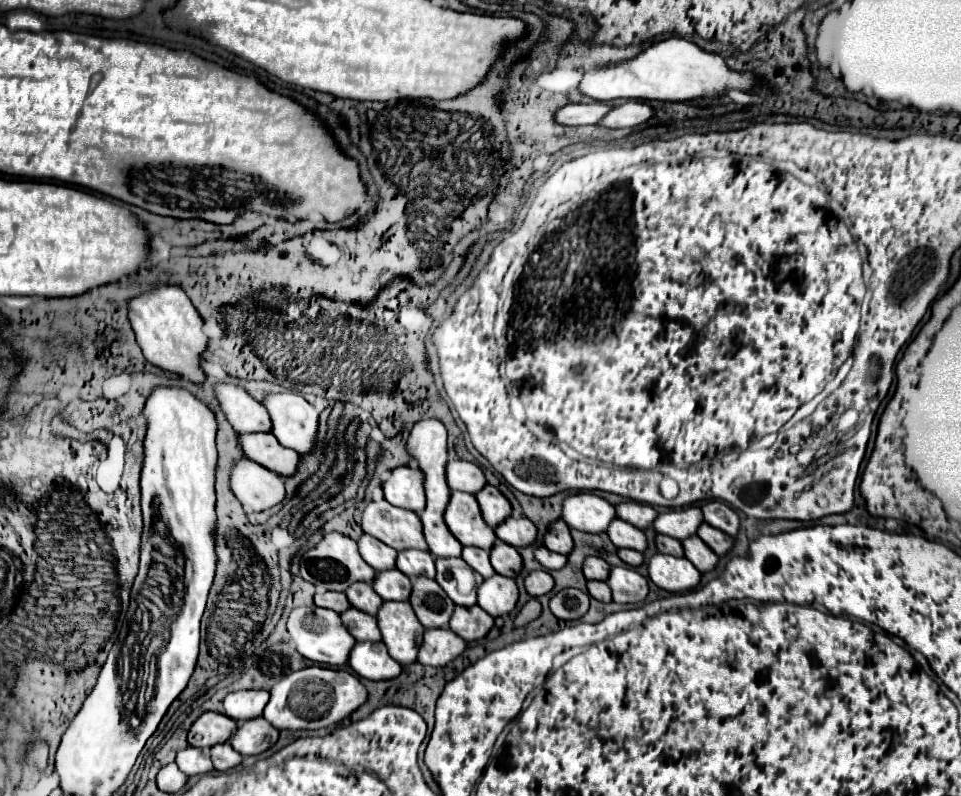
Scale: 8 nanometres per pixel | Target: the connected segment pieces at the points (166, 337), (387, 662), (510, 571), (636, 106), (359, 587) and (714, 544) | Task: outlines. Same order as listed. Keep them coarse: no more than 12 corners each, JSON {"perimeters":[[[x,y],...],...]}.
{"perimeters":[[[181,287],[131,299],[151,365],[205,381],[209,337]],[[357,643],[349,665],[371,681],[403,671],[385,643]],[[503,541],[491,549],[499,575],[517,577],[523,567],[519,551]],[[641,101],[615,107],[603,127],[637,127],[655,115]],[[367,583],[347,589],[347,599],[359,611],[375,615],[383,599]],[[707,525],[699,535],[717,555],[731,551],[731,535]]]}

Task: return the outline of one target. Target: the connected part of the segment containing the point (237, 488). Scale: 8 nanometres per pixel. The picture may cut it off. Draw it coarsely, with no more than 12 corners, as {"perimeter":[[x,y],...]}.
{"perimeter":[[251,459],[231,471],[245,511],[285,501],[283,479]]}

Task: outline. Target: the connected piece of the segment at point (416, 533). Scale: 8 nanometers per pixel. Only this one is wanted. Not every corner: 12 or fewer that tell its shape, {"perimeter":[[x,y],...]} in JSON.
{"perimeter":[[385,499],[363,531],[397,551],[429,551],[419,515]]}

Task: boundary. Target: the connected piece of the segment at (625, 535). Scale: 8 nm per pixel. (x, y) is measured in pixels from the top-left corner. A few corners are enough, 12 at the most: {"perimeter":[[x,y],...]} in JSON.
{"perimeter":[[615,519],[607,535],[615,547],[647,549],[647,537],[627,521]]}

